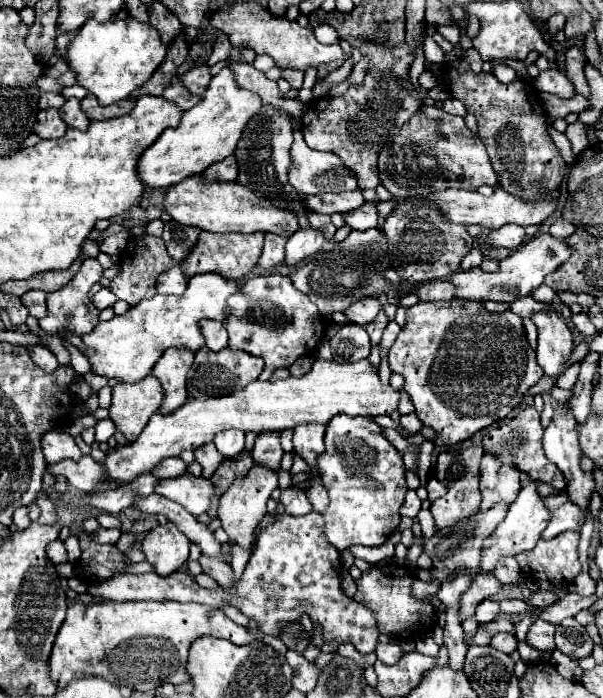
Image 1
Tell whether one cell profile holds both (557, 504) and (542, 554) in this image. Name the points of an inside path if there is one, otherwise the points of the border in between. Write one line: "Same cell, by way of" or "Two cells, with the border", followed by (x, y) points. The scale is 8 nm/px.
Two cells, with the border (541, 538), (543, 538), (544, 540), (551, 540), (554, 539), (557, 535), (559, 535), (559, 533), (563, 533), (563, 531), (578, 530)

